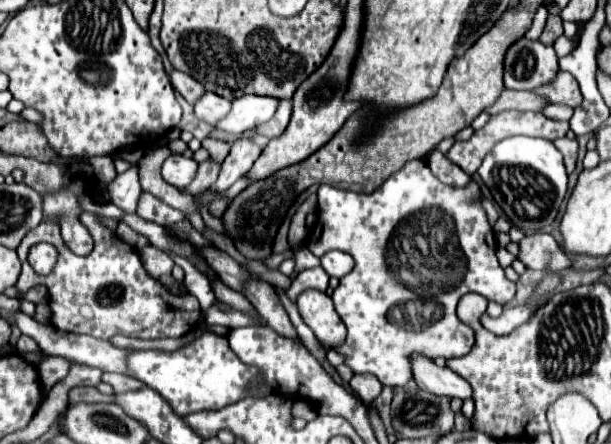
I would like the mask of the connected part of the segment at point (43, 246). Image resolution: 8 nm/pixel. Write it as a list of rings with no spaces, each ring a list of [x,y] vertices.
[[[41,242],[39,243],[39,246],[31,248],[31,254],[29,254],[27,262],[29,262],[31,268],[33,268],[35,272],[45,274],[45,272],[51,272],[55,258],[57,258],[55,248],[49,243]]]

